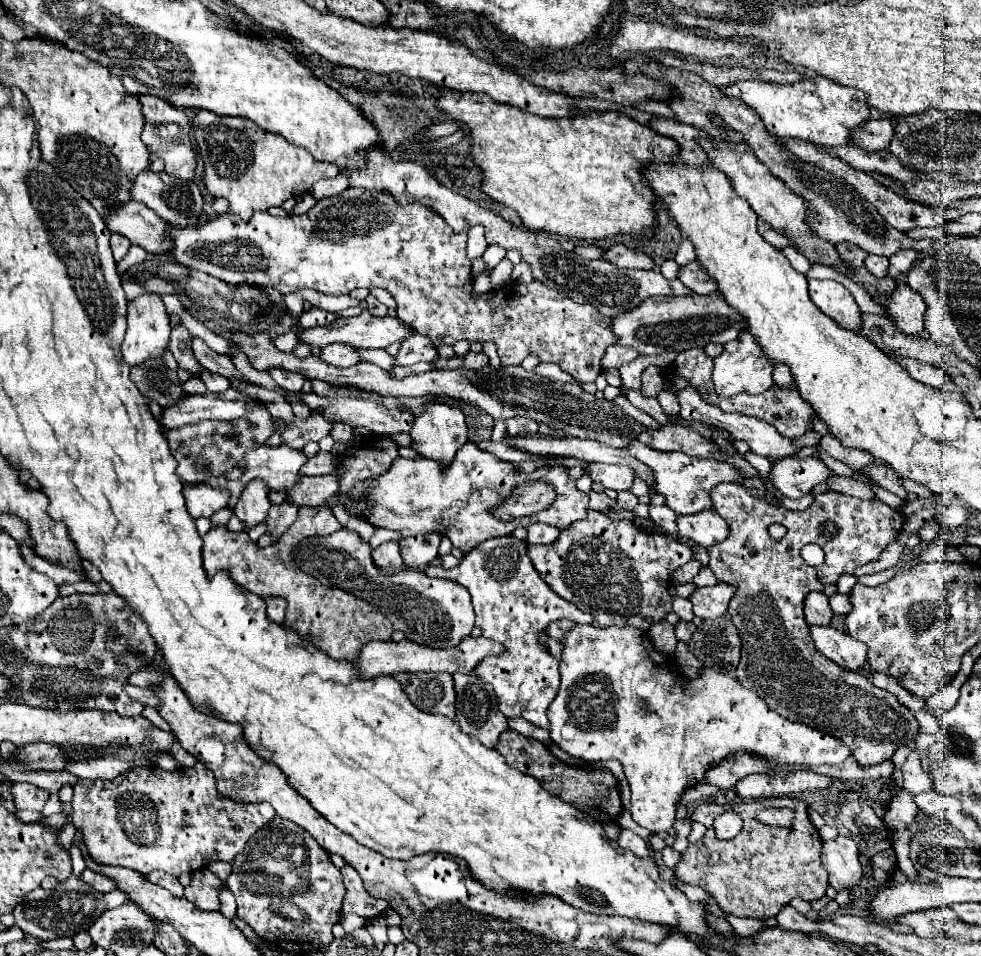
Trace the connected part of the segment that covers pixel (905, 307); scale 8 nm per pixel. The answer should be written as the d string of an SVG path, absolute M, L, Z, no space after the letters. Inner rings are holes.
M896 286L894 294L890 298L880 298L880 302L888 308L888 314L900 332L912 336L920 336L920 332L924 332L926 304L910 286Z

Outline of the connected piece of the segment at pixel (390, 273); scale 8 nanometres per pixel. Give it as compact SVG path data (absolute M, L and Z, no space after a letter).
M346 188L344 194L340 196L330 196L330 198L322 198L314 204L314 208L302 216L296 216L296 214L290 214L286 218L276 218L276 216L270 216L268 212L256 212L252 216L250 222L242 222L238 216L234 214L222 214L218 216L216 220L208 220L204 226L190 226L190 228L178 228L178 226L170 226L168 234L172 236L174 240L174 250L168 254L172 260L176 260L178 264L182 266L188 266L188 268L194 268L194 270L200 270L200 272L206 272L210 276L216 276L224 282L230 282L230 284L256 284L256 286L262 286L262 288L274 288L282 294L290 294L290 292L296 292L296 290L302 290L302 288L312 288L312 290L318 290L322 294L348 294L352 292L354 288L384 288L388 290L396 302L398 302L398 318L402 322L408 322L410 326L414 326L414 330L418 334L426 334L432 338L432 342L440 348L444 345L453 345L456 340L468 340L468 342L494 342L496 344L496 350L498 350L498 356L502 360L502 366L516 366L516 364L522 364L522 360L528 356L528 354L536 354L542 362L554 362L558 364L564 372L572 374L576 380L580 382L594 382L598 378L598 374L602 372L602 366L600 366L600 360L604 358L606 354L606 348L616 344L616 334L612 334L612 318L600 314L598 310L592 310L592 306L586 306L586 304L576 304L574 300L566 298L564 294L560 294L558 290L552 290L536 280L532 280L530 284L508 284L500 290L490 290L486 294L480 294L476 296L474 290L472 290L472 260L468 260L466 256L466 238L468 238L468 230L464 230L464 234L456 234L446 222L444 218L440 218L440 214L436 214L434 210L428 210L426 206L420 206L418 202L414 204L408 204L408 206L400 206L398 202L394 202L392 194L386 194L386 192L376 192L376 190L364 190L364 188Z

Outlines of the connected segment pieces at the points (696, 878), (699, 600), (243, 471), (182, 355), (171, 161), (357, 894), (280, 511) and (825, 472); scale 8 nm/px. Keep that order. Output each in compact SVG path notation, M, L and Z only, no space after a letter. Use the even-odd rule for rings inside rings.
M790 796L758 798L754 802L740 804L744 828L734 840L718 840L712 828L714 818L724 812L724 804L702 802L694 808L694 820L702 822L708 830L698 842L688 844L680 864L676 866L676 876L686 884L704 888L720 904L720 908L732 916L772 918L784 906L788 906L792 898L802 898L806 902L822 898L828 878L820 862L822 840L818 830L808 820L808 806L802 800ZM764 808L792 808L794 822L790 830L760 824L756 820L756 812Z
M718 582L712 588L696 588L688 600L694 606L692 608L694 616L698 616L702 620L714 620L714 618L720 618L726 614L728 602L734 596L734 592L736 590L732 586Z
M262 446L250 450L238 466L226 474L228 480L240 480L248 484L250 480L262 480L270 486L270 492L290 492L300 480L300 468L308 462L302 450L290 446Z
M176 326L172 328L172 336L170 336L170 346L168 350L174 354L178 366L194 376L200 376L202 372L202 366L200 362L194 358L192 354L192 348L190 348L190 332L184 328L184 326Z
M140 96L142 102L142 112L146 118L144 124L144 132L142 132L142 140L148 146L148 150L162 158L166 164L166 172L170 176L176 176L180 180L192 180L196 176L196 152L192 150L192 142L190 142L190 132L192 126L188 122L188 116L182 110L176 110L170 102L156 98L156 96Z
M352 866L342 868L342 878L344 878L344 886L346 886L346 896L344 896L344 912L346 914L358 914L362 918L376 918L384 910L390 908L388 902L376 900L364 890L362 880Z
M292 504L272 506L268 510L268 518L266 518L266 534L280 540L280 536L294 524L296 516L298 516L298 508Z
M786 458L772 466L768 480L788 498L802 498L814 486L824 484L834 472L820 458Z

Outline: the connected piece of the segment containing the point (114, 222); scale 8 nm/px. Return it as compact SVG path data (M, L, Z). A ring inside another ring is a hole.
M132 200L108 212L106 226L112 232L126 236L132 244L142 246L150 254L164 256L164 250L168 250L168 238L164 238L164 230L168 230L168 224L142 202Z

